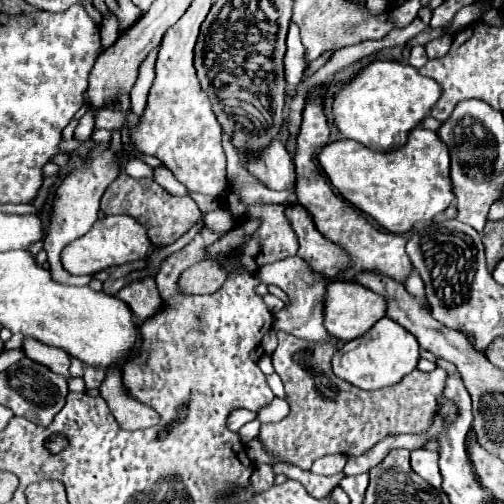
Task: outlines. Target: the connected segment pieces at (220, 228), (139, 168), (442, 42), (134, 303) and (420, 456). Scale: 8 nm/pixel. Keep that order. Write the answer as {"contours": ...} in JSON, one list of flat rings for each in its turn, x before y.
{"contours":[[[219,207,205,215,205,225,209,229,215,229,215,233,223,233,225,235,225,233,229,233,229,229,233,229,237,224,238,221,223,207]],[[131,159,125,165,125,173,131,177,153,177,153,169,149,165,145,165,143,161,137,161,137,159]],[[443,35,441,39,429,41,429,43,425,45,425,51,427,51,429,59,437,59,437,57,447,55,447,51,449,51,449,47,451,47,451,41,453,41,451,35]],[[143,277,125,285,115,297,129,305,137,323,143,323,145,319,149,319,163,305,163,297,159,295,159,289,153,277]],[[419,449,411,453,411,469,421,475,433,489,441,487,441,473,437,467,437,453]]]}

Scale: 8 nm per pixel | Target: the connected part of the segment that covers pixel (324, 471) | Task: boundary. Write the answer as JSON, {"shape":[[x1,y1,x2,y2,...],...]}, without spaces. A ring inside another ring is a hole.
{"shape":[[325,455,321,459,317,459,311,467,311,473,317,473,317,475,337,475,343,471,347,459,343,455]]}

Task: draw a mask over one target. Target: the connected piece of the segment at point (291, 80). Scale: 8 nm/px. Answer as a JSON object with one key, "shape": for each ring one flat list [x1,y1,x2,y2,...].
{"shape":[[291,23,289,35,287,35,287,53,285,53,285,77,289,85,287,89,293,89,303,77,303,71,307,67,307,63,303,61,303,53,305,53,305,47,301,43,299,29,297,25]]}

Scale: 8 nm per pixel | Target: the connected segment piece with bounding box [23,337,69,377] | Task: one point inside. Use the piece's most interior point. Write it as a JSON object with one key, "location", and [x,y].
{"location":[54,359]}

